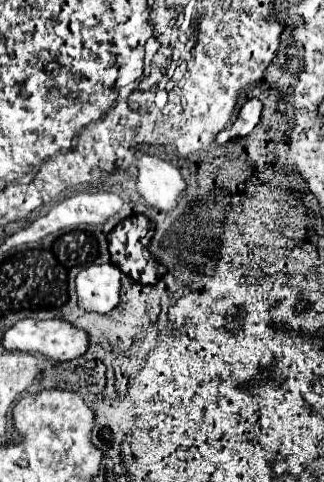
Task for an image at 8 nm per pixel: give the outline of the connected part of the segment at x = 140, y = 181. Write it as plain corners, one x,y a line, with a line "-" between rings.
143,155
137,159
137,191
147,205
169,211
175,207
175,201
183,189
185,181
179,169
171,163
153,155

